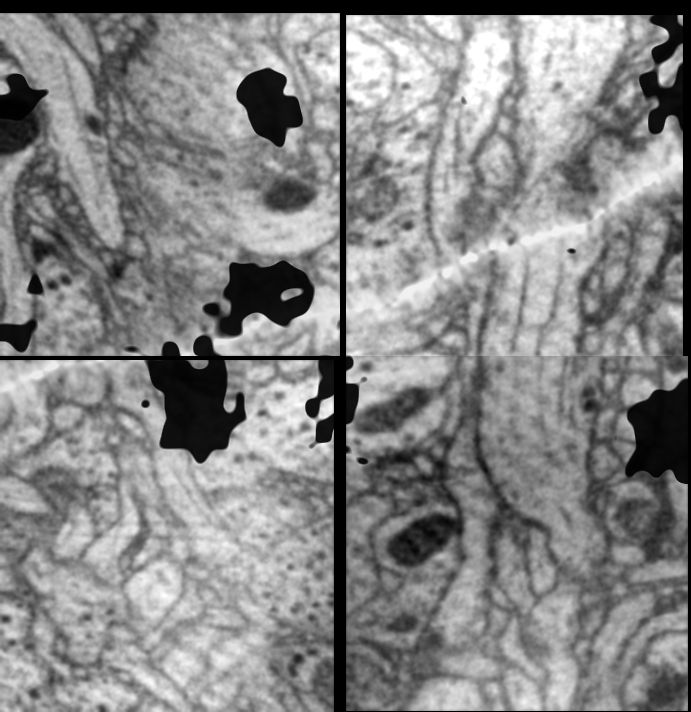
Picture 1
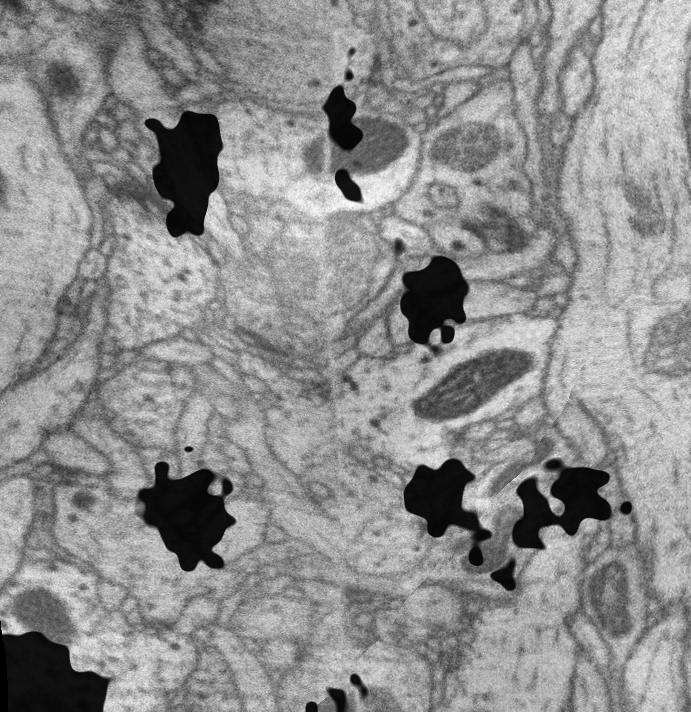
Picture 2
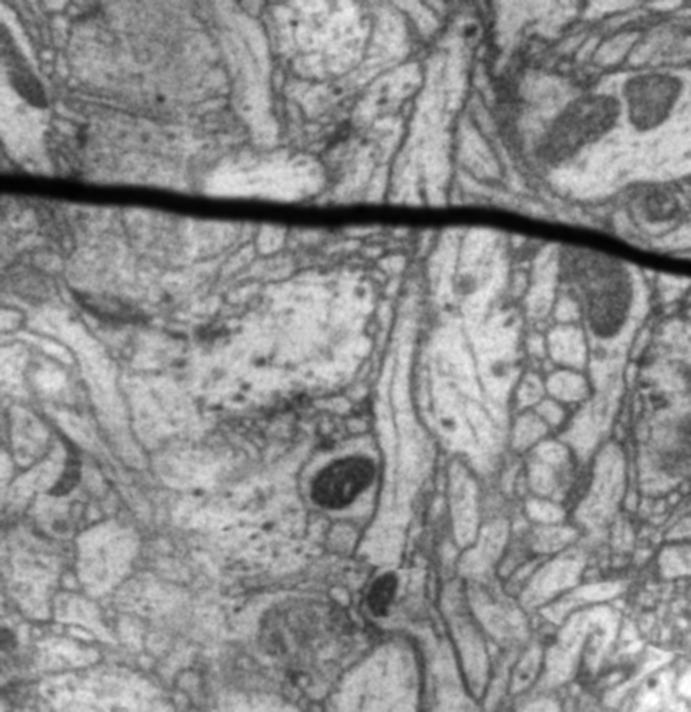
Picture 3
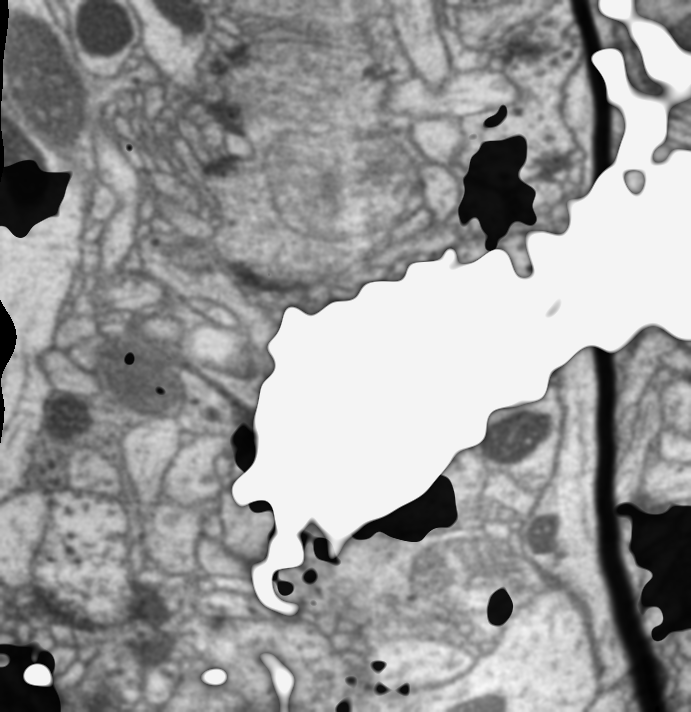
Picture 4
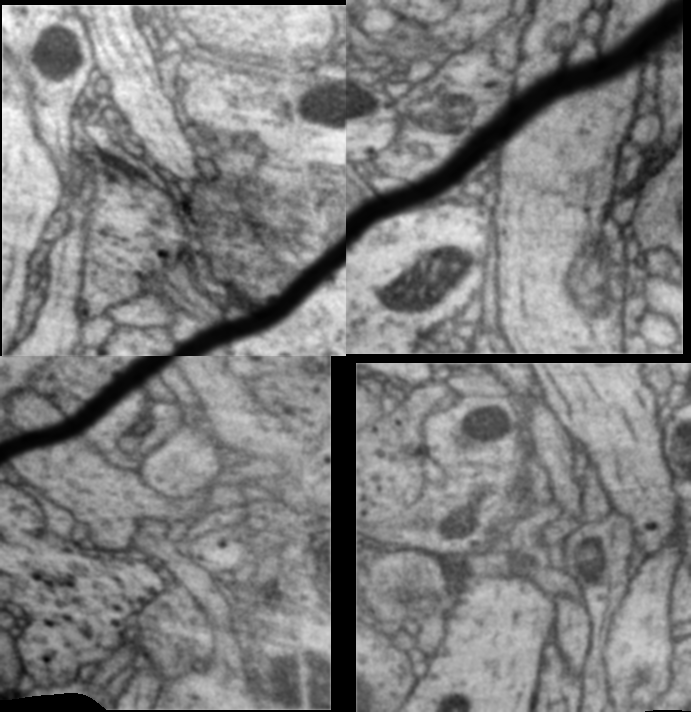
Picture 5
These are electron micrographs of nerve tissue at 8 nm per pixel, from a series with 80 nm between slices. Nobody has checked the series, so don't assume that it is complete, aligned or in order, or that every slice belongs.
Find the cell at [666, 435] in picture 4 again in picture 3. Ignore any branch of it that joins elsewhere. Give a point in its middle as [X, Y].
[538, 511]

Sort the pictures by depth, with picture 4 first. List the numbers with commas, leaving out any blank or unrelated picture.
4, 3, 1, 5, 2

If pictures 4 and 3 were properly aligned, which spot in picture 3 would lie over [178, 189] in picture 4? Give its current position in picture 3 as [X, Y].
[26, 206]

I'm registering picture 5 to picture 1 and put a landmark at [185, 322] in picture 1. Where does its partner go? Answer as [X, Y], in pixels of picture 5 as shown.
[264, 238]

